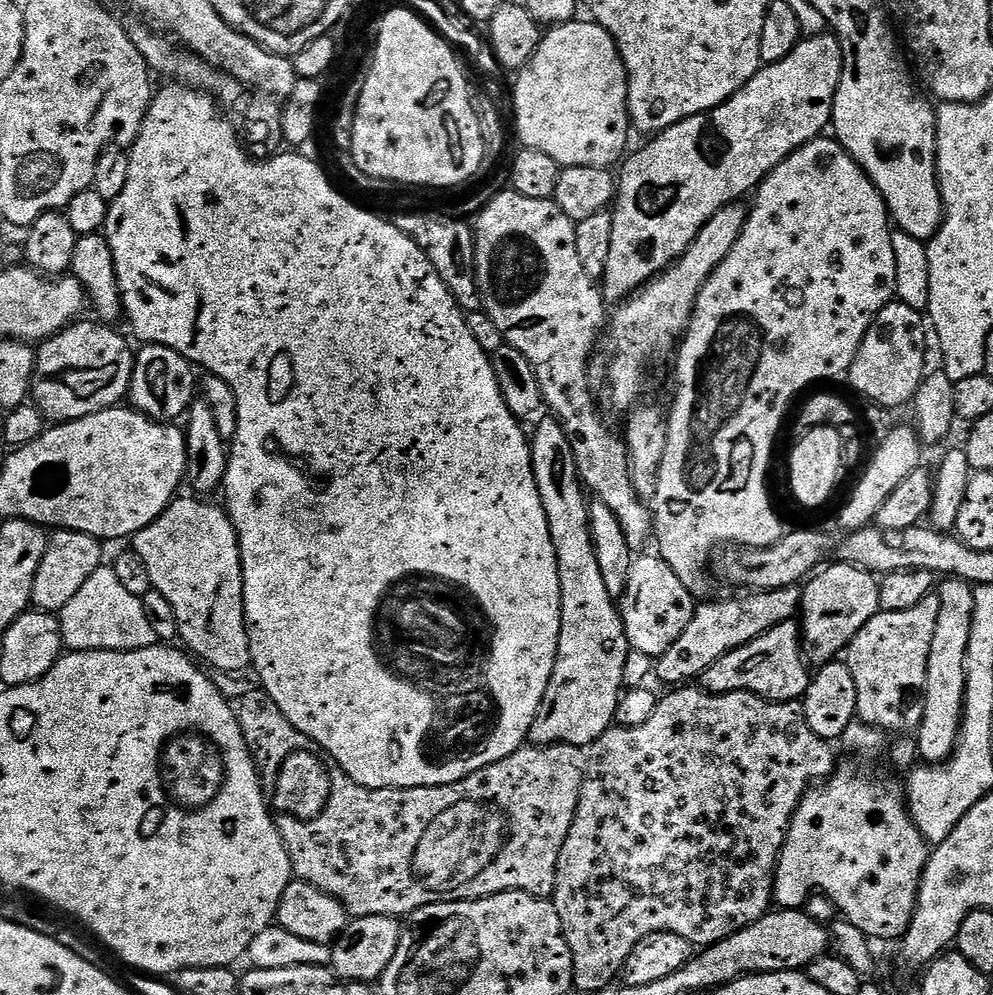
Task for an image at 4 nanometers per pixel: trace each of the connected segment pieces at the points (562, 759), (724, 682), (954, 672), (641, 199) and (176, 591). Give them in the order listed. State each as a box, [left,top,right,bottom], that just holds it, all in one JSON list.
[[274,744,585,918],[702,619,810,702],[918,578,975,764],[602,30,844,302],[130,498,252,672]]

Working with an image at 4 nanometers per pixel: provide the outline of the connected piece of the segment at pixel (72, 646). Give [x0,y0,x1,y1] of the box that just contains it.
[60,566,158,652]

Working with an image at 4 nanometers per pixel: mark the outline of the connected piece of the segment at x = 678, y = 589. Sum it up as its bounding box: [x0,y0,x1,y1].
[618,554,698,658]

